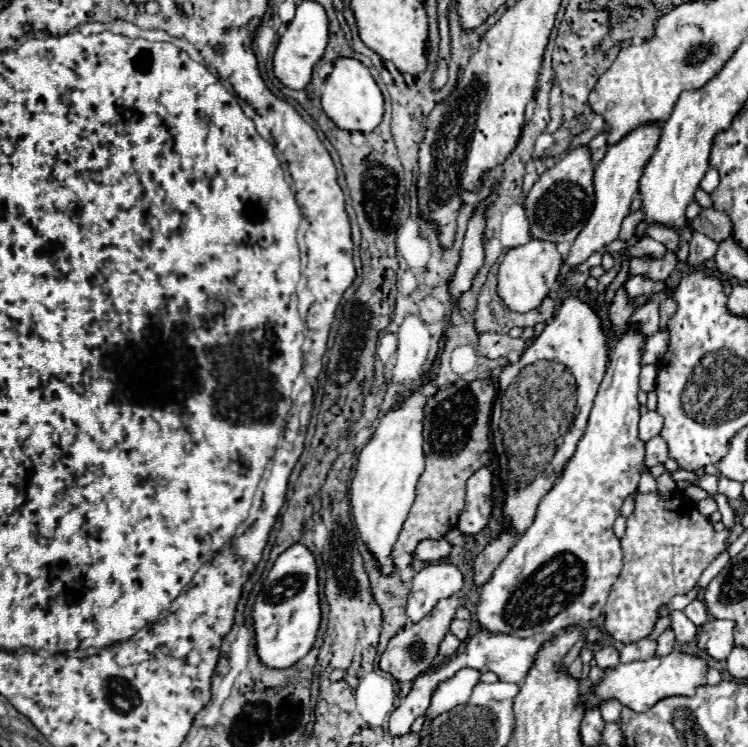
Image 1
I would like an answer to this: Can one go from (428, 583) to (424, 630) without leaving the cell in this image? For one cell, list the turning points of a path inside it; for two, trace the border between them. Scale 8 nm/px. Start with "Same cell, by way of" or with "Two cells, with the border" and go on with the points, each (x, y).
Two cells, with the border (410, 623), (419, 622), (424, 616), (430, 614), (440, 600), (451, 598), (455, 595), (460, 596)

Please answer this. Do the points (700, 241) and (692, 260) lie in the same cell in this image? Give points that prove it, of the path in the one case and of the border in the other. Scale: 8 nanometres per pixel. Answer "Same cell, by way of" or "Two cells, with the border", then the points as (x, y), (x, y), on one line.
Same cell, by way of (694, 241)

